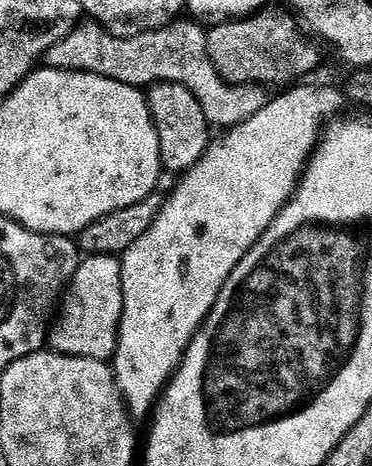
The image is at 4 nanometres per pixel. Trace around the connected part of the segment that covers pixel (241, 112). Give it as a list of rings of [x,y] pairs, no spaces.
[[[177,18],[165,28],[137,36],[111,36],[101,24],[80,22],[65,40],[45,54],[43,63],[58,70],[98,74],[141,90],[162,82],[178,82],[178,86],[186,86],[186,90],[198,98],[202,114],[206,114],[213,129],[227,130],[242,122],[250,122],[258,110],[268,105],[269,89],[258,84],[227,84],[218,70],[214,70],[214,62],[210,62],[205,25],[192,18],[184,19]]]

